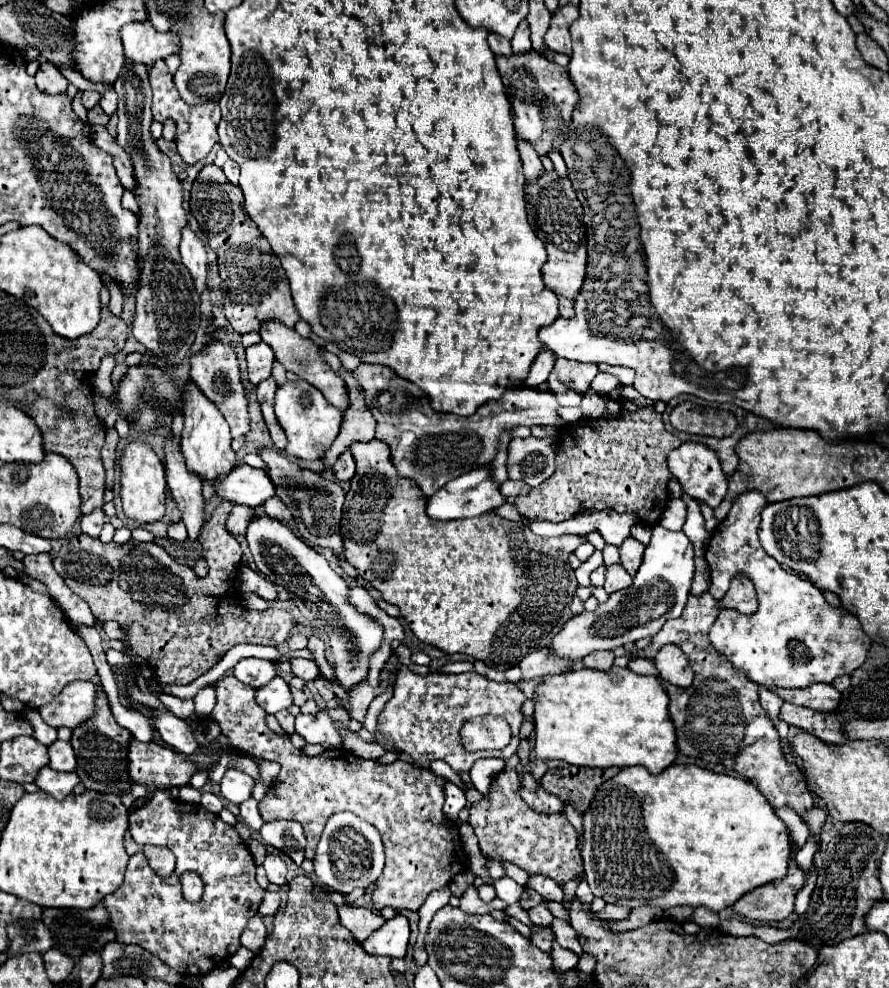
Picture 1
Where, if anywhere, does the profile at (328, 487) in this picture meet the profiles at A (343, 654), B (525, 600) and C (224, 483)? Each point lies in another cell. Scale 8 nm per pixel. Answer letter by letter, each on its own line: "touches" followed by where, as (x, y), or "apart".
A: touches (306, 542)
B: touches (339, 525)
C: touches (271, 481)

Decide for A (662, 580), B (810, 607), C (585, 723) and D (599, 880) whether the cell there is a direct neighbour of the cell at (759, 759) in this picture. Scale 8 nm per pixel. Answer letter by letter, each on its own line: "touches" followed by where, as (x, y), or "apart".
A: touches (673, 618)
B: touches (725, 655)
C: touches (673, 724)
D: touches (758, 790)

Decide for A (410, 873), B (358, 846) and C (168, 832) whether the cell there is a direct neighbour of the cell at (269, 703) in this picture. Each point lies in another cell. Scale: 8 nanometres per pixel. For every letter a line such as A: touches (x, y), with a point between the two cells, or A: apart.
A: touches (258, 702)
B: apart
C: apart

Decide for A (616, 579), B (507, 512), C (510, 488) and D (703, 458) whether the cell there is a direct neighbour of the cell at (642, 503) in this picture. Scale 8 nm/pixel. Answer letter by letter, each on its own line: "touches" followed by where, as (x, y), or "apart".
A: apart
B: touches (520, 514)
C: touches (524, 494)
D: touches (666, 459)

